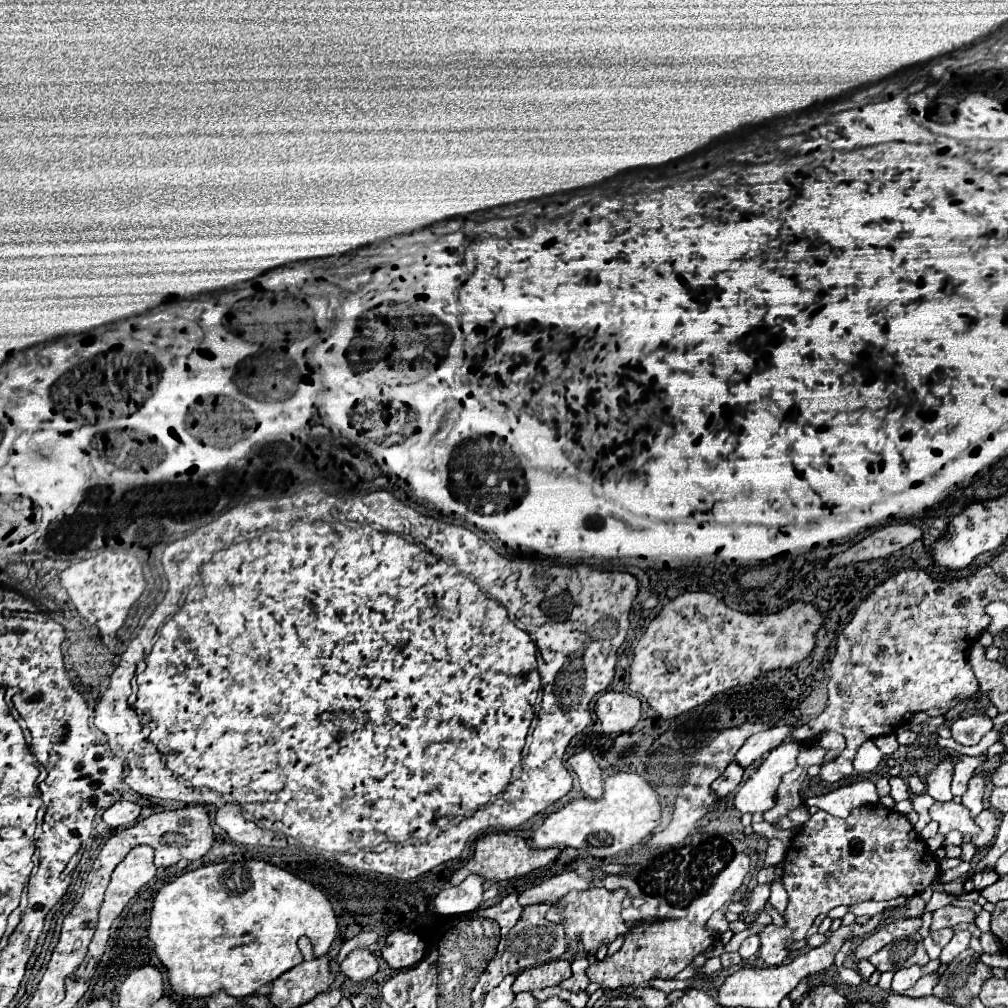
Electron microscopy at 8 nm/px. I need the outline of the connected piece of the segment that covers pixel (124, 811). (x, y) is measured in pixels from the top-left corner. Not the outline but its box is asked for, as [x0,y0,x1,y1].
[104,802,142,828]

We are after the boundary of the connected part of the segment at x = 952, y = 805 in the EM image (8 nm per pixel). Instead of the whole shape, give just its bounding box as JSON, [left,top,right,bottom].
[930,802,980,834]

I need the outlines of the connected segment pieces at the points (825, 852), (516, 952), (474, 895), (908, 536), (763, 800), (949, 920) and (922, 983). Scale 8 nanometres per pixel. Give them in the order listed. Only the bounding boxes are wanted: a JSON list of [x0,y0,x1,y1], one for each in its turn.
[[760,804,938,966],[502,904,568,974],[434,874,484,916],[828,522,922,568],[734,740,800,814],[932,906,974,932],[904,972,938,998]]

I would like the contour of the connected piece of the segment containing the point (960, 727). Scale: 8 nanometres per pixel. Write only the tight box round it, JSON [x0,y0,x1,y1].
[950,714,993,746]

